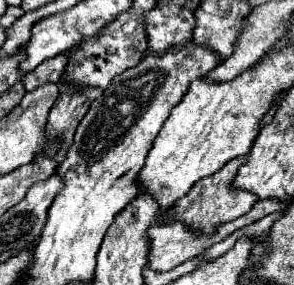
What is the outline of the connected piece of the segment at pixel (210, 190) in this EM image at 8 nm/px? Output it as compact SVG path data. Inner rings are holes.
M239 156L239 158L233 158L229 160L219 172L215 172L213 176L207 176L207 178L201 178L197 182L197 186L193 186L193 190L189 194L185 194L185 198L177 200L175 206L171 208L171 218L173 220L181 220L183 224L191 226L191 228L197 228L197 230L203 230L203 232L209 232L213 230L217 224L221 222L229 222L229 220L235 220L243 214L247 214L253 204L259 200L257 194L253 192L247 192L247 190L237 190L233 188L233 178L237 176L237 170L247 162L247 156Z

